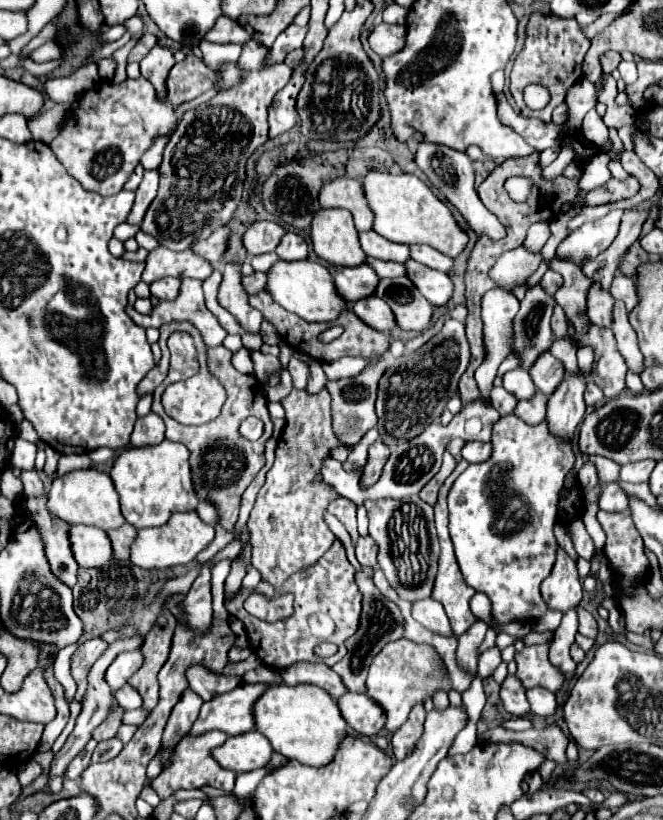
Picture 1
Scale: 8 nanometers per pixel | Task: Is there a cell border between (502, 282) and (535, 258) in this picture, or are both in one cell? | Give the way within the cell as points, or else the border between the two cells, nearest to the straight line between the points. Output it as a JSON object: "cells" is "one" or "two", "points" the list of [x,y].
{"cells":"one","points":[[518,269]]}

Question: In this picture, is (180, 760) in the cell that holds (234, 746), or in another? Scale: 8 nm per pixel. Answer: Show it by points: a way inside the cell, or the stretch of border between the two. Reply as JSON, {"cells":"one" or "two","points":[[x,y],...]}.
{"cells":"two","points":[[228,736],[228,739],[222,745],[211,749],[211,757],[220,768],[234,771],[236,774]]}

